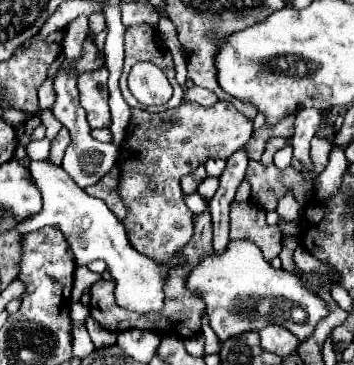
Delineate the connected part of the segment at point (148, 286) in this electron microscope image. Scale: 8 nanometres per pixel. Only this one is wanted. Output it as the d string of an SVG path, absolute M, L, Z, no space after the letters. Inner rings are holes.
M50 159L30 161L28 171L32 175L34 185L42 193L44 209L38 215L34 215L30 221L22 221L16 229L20 233L32 233L46 225L60 225L60 231L64 233L68 245L72 247L78 265L88 265L94 259L106 261L108 271L110 271L112 279L116 281L116 303L120 307L140 313L140 315L160 313L164 307L162 287L168 277L168 271L172 269L172 265L182 265L186 259L180 255L180 257L174 257L172 261L168 261L166 265L162 265L162 263L158 265L156 261L138 253L126 237L124 223L120 219L116 219L116 215L112 211L108 211L106 203L96 197L90 197L84 189L80 189L72 181L72 177L60 165L54 165Z

